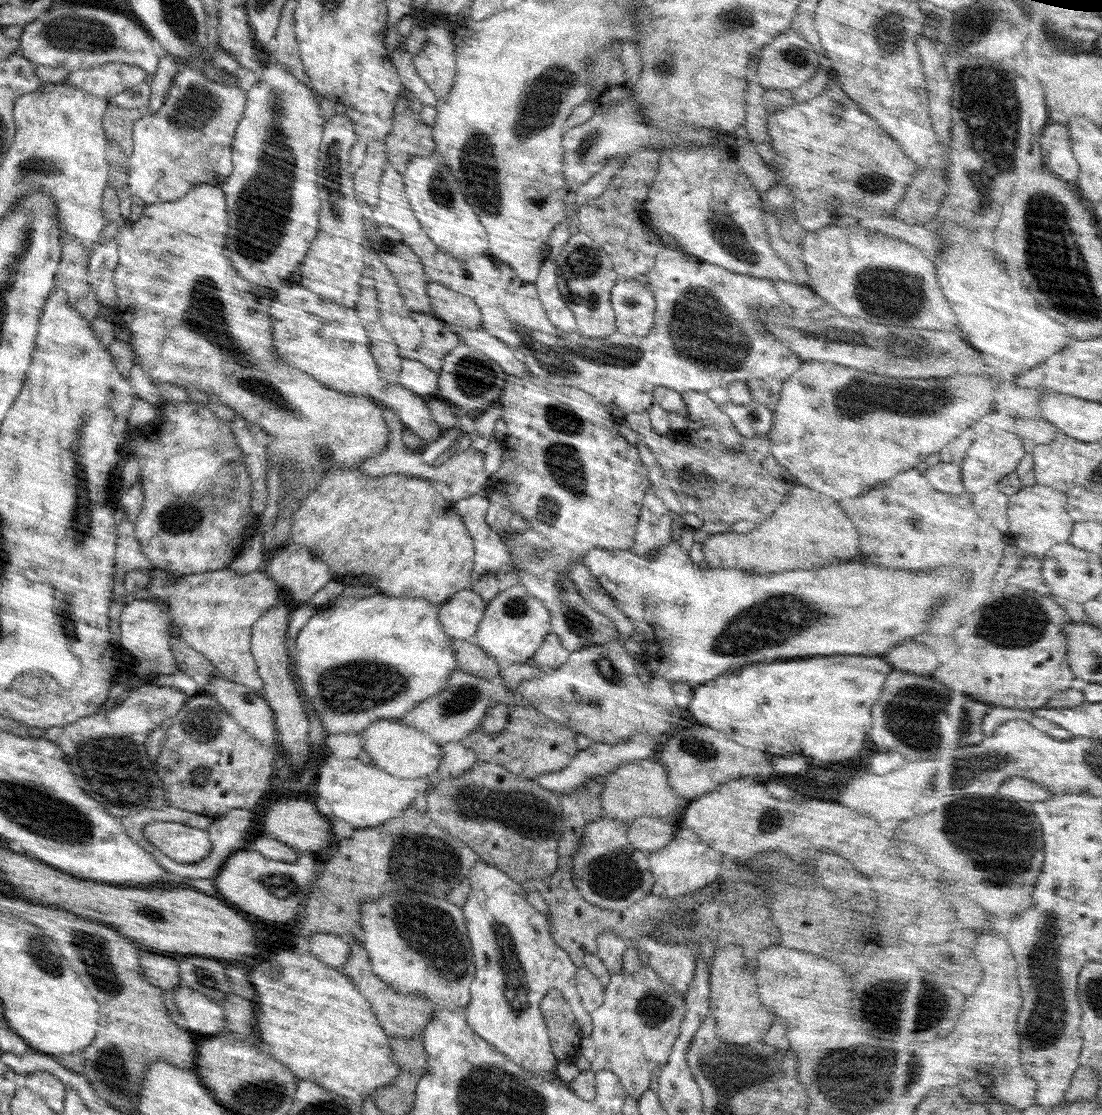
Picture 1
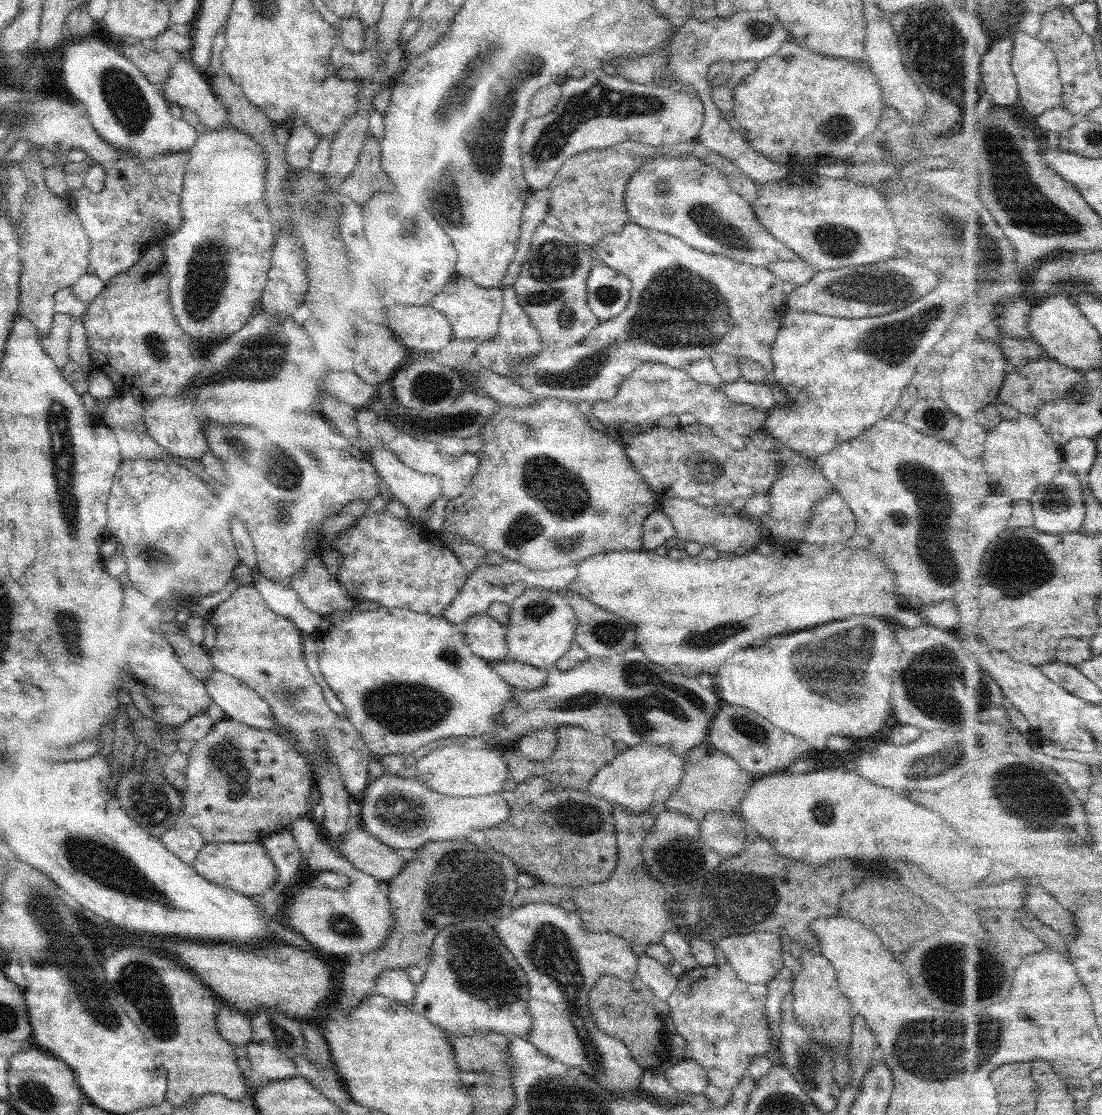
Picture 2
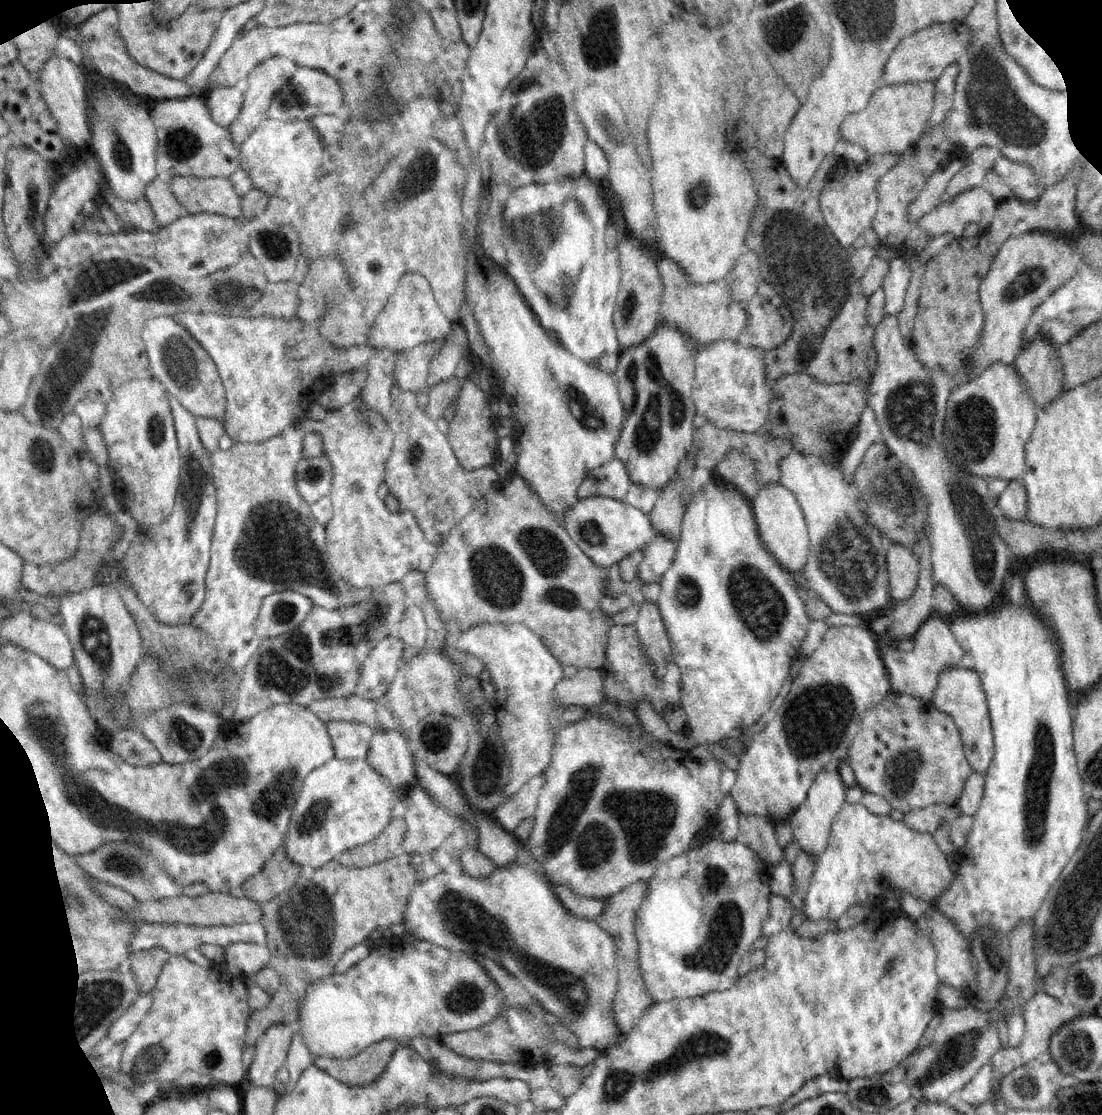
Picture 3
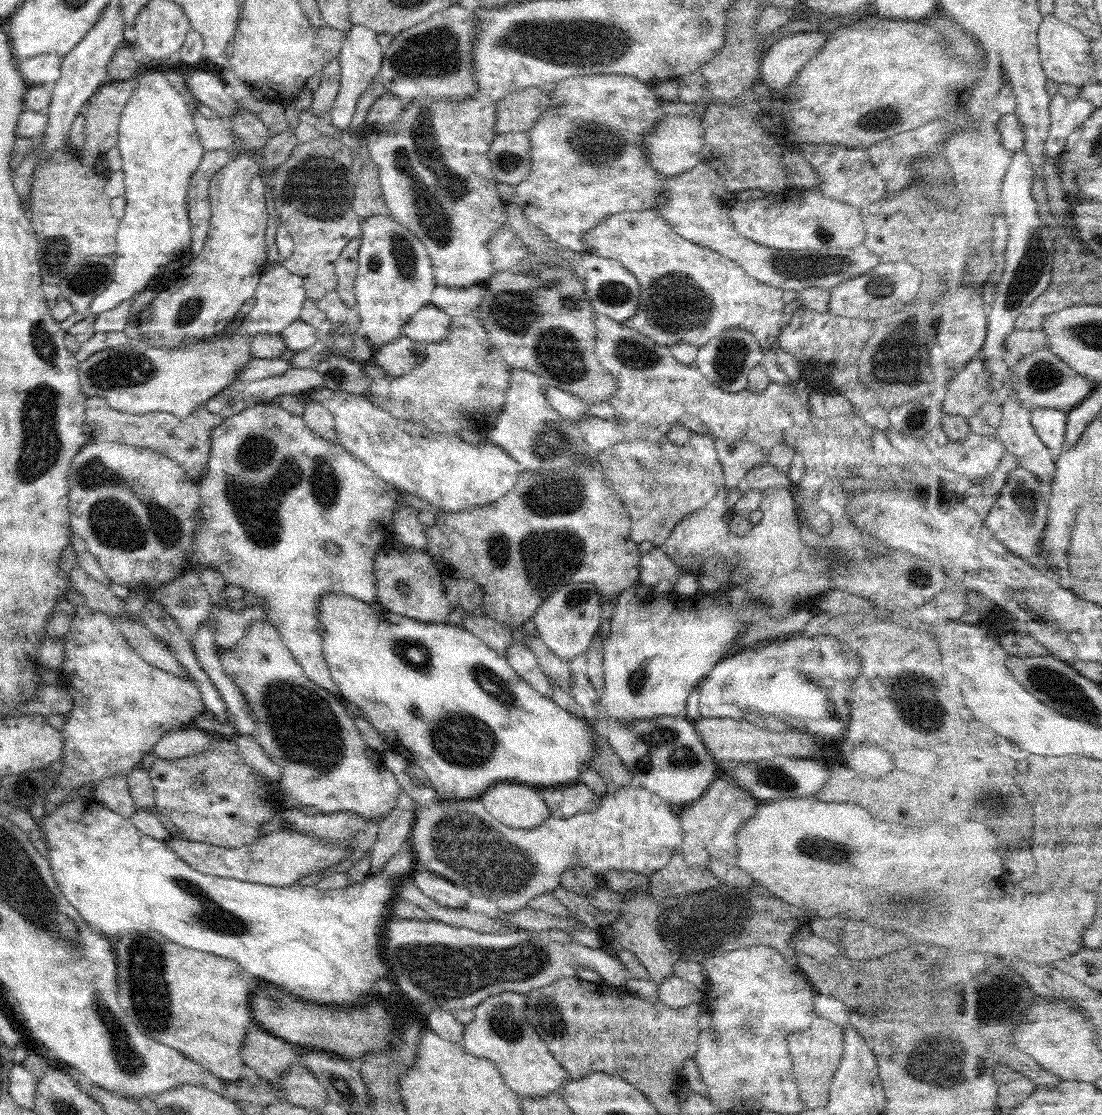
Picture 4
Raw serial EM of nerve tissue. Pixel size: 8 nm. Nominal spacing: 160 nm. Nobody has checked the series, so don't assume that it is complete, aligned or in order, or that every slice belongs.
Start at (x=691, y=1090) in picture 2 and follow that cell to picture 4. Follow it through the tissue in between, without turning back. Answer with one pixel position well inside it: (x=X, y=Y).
(x=756, y=999)

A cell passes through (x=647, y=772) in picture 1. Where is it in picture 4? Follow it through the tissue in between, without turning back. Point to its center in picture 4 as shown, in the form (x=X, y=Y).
(x=709, y=827)

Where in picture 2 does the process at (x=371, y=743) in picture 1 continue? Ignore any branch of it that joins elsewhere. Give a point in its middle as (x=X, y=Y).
(x=468, y=770)

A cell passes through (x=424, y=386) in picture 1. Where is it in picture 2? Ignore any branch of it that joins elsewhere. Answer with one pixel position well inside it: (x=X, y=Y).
(x=347, y=388)

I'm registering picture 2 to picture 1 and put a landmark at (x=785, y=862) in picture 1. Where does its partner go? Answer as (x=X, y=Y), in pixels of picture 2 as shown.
(x=838, y=834)

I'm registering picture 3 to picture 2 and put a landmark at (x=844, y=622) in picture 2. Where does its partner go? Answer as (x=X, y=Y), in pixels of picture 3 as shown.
(x=504, y=252)

